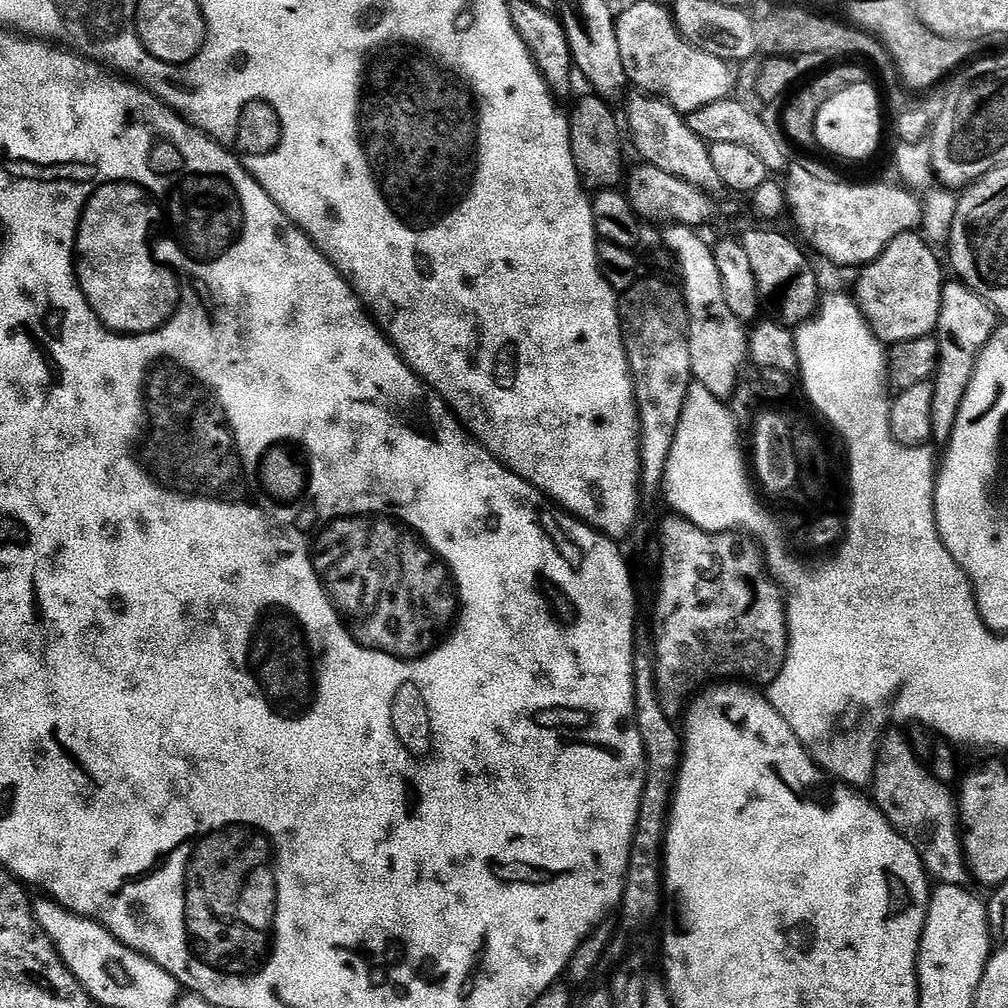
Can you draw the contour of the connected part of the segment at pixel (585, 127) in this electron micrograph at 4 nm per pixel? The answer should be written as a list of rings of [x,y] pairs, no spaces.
[[[587,94],[570,108],[570,146],[574,154],[576,169],[580,179],[588,190],[603,190],[616,188],[625,175],[624,168],[620,165],[620,132],[622,136],[622,124],[612,113],[612,108],[607,99],[595,94]]]

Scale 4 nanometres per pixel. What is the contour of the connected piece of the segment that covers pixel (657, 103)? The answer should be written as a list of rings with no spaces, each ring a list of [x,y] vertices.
[[[639,90],[629,91],[624,102],[623,119],[626,121],[626,132],[627,135],[628,132],[632,135],[632,144],[640,151],[644,164],[666,170],[666,174],[674,174],[690,182],[695,188],[713,190],[712,188],[721,187],[718,174],[714,170],[714,162],[710,158],[709,145],[705,144],[702,138],[698,138],[694,130],[690,130],[687,119],[675,106],[661,96],[650,96]]]

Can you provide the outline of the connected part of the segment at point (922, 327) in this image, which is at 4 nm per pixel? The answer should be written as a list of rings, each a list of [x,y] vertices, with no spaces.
[[[915,231],[902,234],[886,246],[884,253],[874,263],[865,264],[859,269],[854,299],[872,327],[872,333],[885,346],[931,336],[936,331],[946,277],[940,269],[939,258],[932,253],[926,241],[923,235]]]

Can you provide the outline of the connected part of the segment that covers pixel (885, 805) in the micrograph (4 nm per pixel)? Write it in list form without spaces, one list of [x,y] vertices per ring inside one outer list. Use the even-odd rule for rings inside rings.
[[[885,735],[879,745],[870,785],[871,799],[892,827],[910,842],[910,846],[914,846],[918,858],[924,863],[924,871],[933,881],[967,885],[970,873],[964,858],[962,828],[958,823],[958,804],[953,789],[932,775],[913,751],[911,743],[900,736]]]

